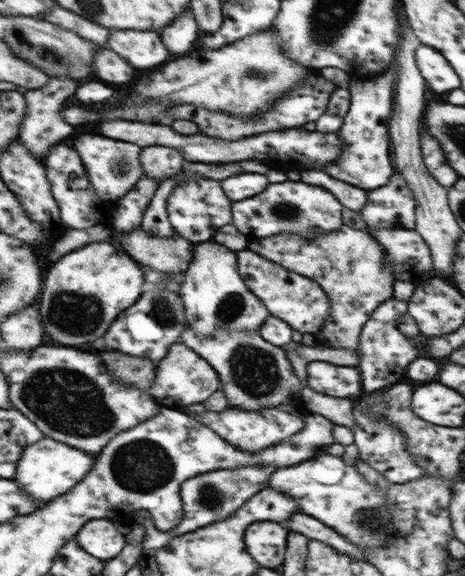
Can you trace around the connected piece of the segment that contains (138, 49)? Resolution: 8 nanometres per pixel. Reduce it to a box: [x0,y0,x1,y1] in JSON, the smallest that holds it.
[108,30,170,68]

